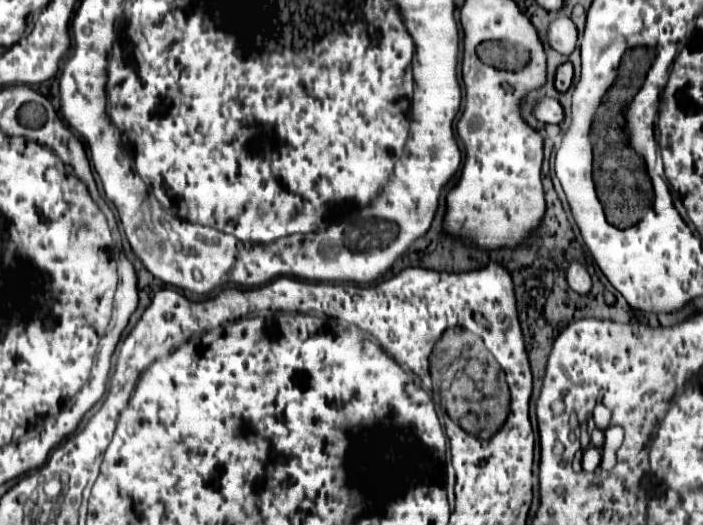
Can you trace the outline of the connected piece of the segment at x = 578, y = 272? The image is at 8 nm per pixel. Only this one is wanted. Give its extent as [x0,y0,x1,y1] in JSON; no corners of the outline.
[567,262,591,296]

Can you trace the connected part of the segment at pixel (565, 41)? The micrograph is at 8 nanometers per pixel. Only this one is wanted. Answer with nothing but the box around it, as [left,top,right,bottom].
[549,16,577,56]

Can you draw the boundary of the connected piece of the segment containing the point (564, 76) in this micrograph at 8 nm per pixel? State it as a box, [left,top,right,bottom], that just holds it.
[555,62,573,92]

